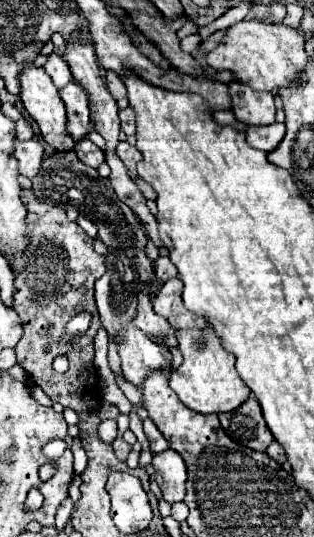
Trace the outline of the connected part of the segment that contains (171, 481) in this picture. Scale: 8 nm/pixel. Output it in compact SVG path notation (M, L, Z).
M169 448L153 456L153 468L155 482L159 484L163 498L169 504L181 502L185 498L185 480L187 480L187 468L183 458Z

